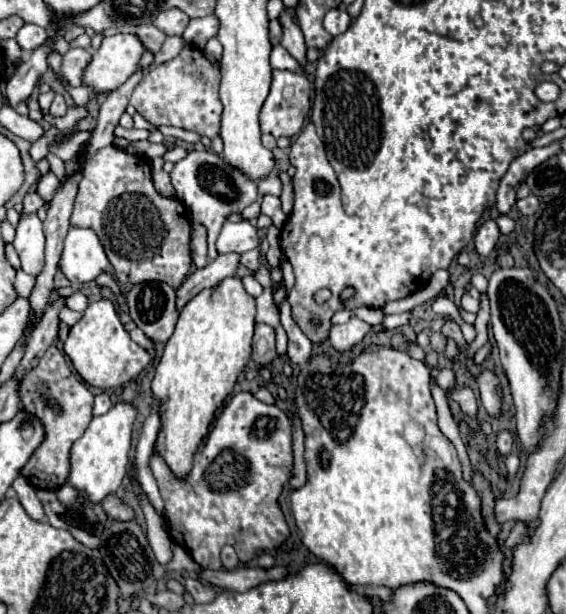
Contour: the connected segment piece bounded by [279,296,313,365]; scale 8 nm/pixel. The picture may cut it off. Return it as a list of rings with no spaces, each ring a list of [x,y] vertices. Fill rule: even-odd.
[[[286,296],[279,306],[279,313],[281,325],[285,327],[287,337],[289,337],[287,357],[291,359],[291,363],[297,363],[297,365],[307,363],[311,359],[311,355],[313,355],[313,343],[301,333],[301,329],[291,319],[291,307],[289,307]]]

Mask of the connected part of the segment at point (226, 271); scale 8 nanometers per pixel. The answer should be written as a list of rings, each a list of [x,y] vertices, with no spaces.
[[[225,253],[225,255],[219,255],[215,261],[211,261],[207,267],[197,269],[195,273],[191,273],[185,279],[185,283],[177,289],[177,309],[181,311],[181,307],[187,301],[191,301],[201,289],[215,287],[223,279],[233,277],[237,273],[239,259],[241,259],[239,253]]]

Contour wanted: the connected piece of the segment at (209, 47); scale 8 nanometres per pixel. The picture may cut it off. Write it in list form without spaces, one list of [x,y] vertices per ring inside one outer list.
[[[213,37],[213,39],[207,41],[203,53],[207,55],[207,59],[211,59],[211,61],[219,61],[219,59],[221,59],[221,53],[223,53],[223,47],[221,47],[221,43]]]

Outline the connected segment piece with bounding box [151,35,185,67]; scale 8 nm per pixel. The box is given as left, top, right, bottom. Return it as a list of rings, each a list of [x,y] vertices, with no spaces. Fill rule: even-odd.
[[[179,35],[167,37],[167,39],[165,39],[165,43],[163,43],[163,47],[161,47],[161,51],[155,55],[155,63],[153,63],[151,67],[155,67],[155,65],[159,65],[159,63],[165,63],[165,61],[169,61],[169,59],[177,57],[177,55],[181,53],[183,45],[185,45],[183,37],[179,37]]]

